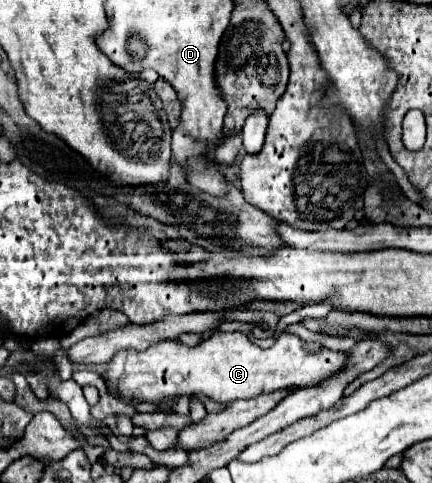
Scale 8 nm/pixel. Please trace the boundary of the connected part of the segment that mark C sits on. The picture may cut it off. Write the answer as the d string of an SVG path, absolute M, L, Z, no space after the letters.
M244 332L212 334L202 344L190 348L182 342L164 340L144 352L124 350L118 352L106 370L106 386L112 396L128 402L152 402L160 404L168 398L204 394L216 402L230 404L240 398L254 398L264 392L276 392L284 388L304 388L318 384L344 370L346 354L322 348L316 354L308 354L302 348L302 340L292 334L280 334L270 348L260 348L250 342Z

